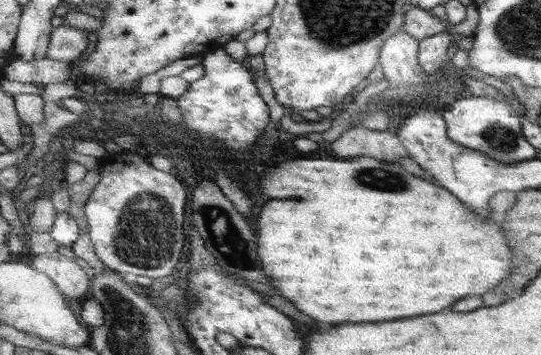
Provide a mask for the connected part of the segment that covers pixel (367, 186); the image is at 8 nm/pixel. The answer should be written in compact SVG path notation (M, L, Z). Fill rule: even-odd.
M362 156L354 160L328 160L328 158L316 158L316 160L296 160L296 162L284 162L278 168L268 170L268 174L258 184L260 192L270 198L299 198L296 200L272 200L266 204L266 208L258 214L258 238L260 238L260 256L264 258L268 276L274 278L276 288L280 286L280 292L292 300L302 312L312 316L320 322L384 322L384 320L402 320L412 316L424 316L424 314L438 314L444 308L456 304L458 300L464 300L468 296L483 296L490 290L502 284L512 274L512 262L514 254L508 244L506 232L502 230L500 222L502 216L492 216L492 220L478 218L462 200L458 200L446 187L436 186L432 182L426 182L420 176L410 174L408 170L400 168L398 163L380 161L375 157Z

